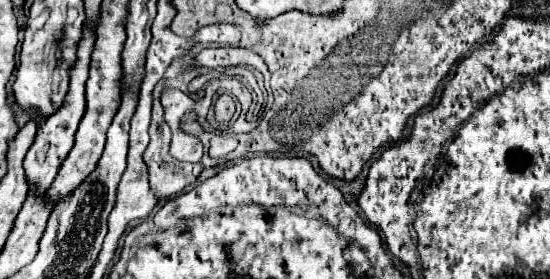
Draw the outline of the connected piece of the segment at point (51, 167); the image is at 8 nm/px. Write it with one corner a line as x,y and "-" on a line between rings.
84,24
84,36
80,40
80,50
78,50
78,60
76,60
76,66
72,68
70,72
70,90
68,90
68,96
64,100
64,106
58,108
48,120
44,120
44,124
38,128
38,134
36,134
36,140
32,144
32,148
28,150
26,158
24,158
24,170
26,170
26,182
30,188
34,188
36,192
46,192
56,174
58,174
58,168
60,164
64,162
64,158
68,156
68,152
72,150
74,146
74,134
78,130
78,124
80,124
80,118
84,116
84,110
86,110
86,98
84,98
84,84
88,80
88,64
90,64
90,52
94,48
94,34
88,32
88,26

